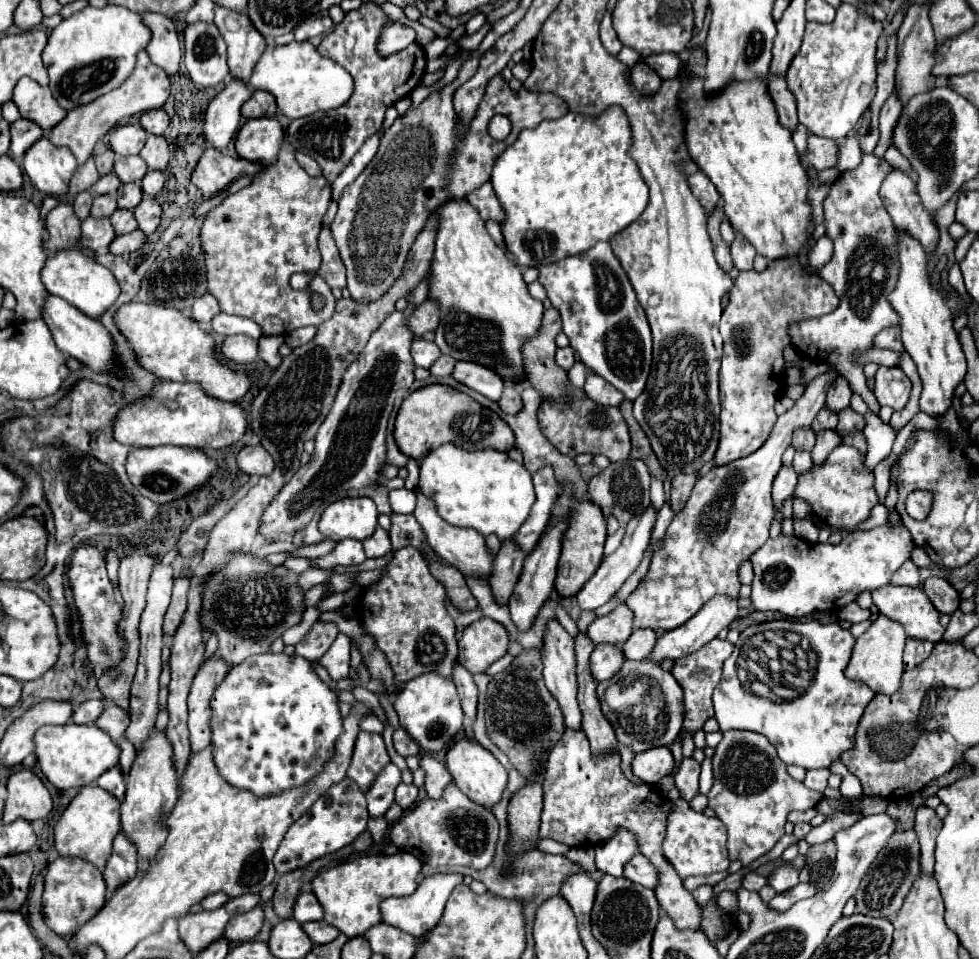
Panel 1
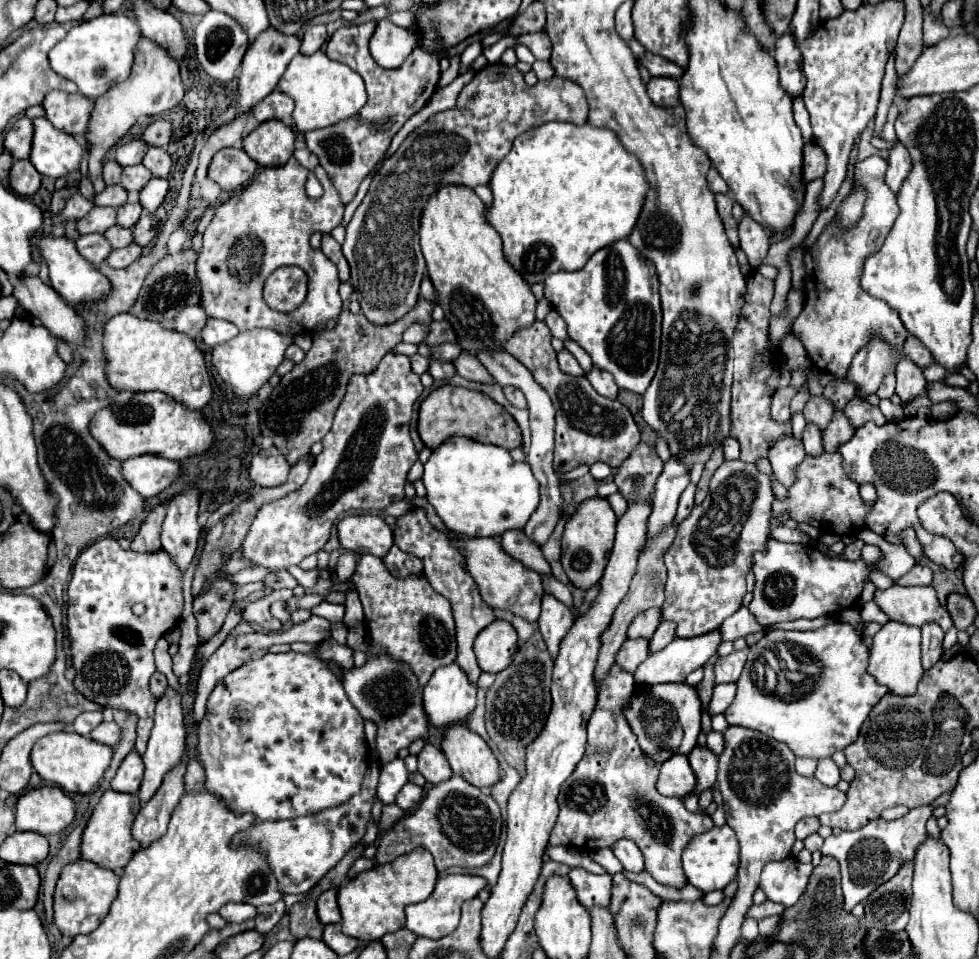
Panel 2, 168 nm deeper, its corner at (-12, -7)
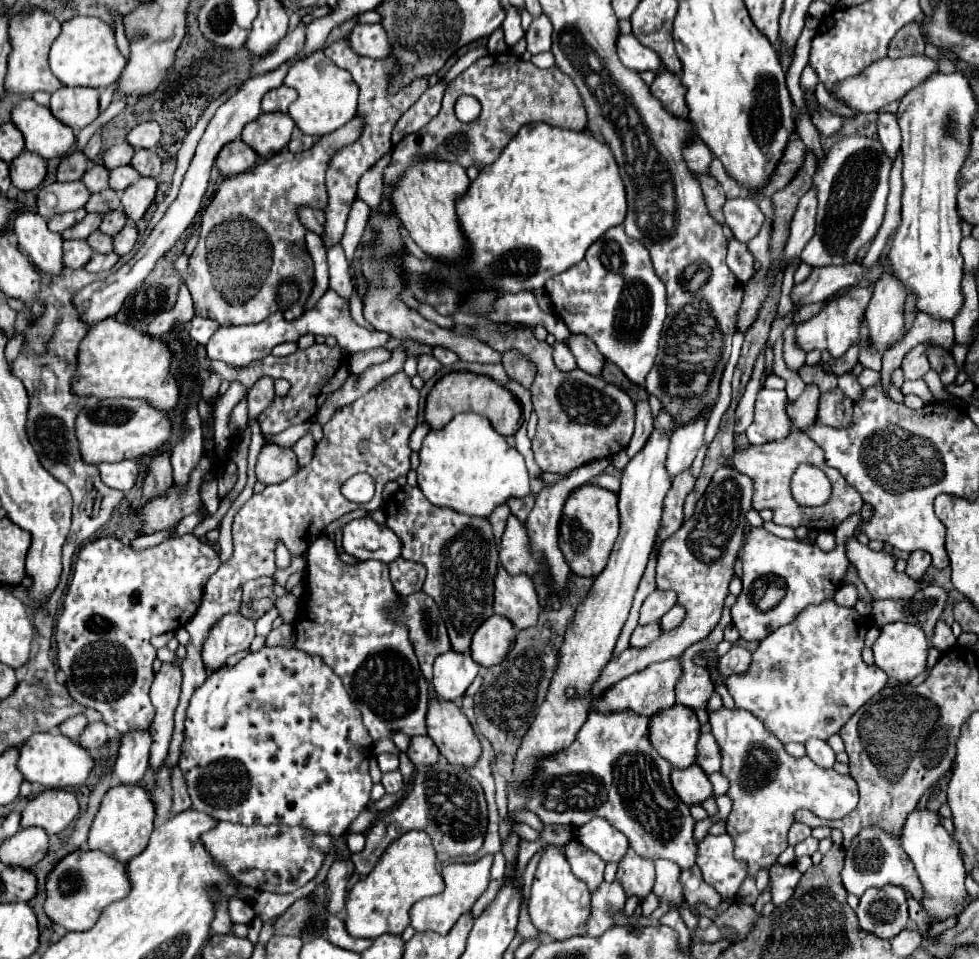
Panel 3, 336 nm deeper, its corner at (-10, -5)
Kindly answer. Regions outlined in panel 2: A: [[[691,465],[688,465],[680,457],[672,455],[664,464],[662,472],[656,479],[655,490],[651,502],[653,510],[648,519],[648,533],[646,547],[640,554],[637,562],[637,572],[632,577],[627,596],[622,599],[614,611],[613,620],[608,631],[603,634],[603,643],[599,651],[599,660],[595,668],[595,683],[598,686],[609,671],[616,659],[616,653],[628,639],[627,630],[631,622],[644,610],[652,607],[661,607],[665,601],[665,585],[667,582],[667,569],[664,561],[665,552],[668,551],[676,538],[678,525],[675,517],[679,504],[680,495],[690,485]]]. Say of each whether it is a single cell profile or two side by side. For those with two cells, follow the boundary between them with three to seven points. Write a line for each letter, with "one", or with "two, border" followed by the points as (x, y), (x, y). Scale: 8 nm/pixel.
A: two, border (674, 521), (672, 520), (665, 524), (654, 537), (647, 541)

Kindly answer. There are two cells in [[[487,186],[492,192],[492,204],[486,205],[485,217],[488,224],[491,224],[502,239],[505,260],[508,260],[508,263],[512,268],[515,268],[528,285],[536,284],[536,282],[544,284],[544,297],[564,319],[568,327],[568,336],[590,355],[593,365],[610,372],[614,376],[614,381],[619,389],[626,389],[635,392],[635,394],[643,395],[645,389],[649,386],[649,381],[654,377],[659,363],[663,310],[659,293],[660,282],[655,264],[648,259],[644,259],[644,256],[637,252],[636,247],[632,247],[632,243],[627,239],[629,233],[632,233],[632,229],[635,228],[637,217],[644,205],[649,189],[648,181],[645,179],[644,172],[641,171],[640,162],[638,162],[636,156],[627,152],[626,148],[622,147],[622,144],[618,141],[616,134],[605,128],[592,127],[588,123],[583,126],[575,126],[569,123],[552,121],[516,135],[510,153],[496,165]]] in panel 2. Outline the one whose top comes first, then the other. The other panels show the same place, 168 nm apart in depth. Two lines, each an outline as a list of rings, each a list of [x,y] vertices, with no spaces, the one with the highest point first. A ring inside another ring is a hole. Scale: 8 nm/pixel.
[[[559,121],[516,135],[510,153],[496,165],[487,186],[492,192],[492,204],[486,205],[486,221],[502,239],[505,260],[528,285],[544,283],[554,272],[580,270],[600,248],[627,239],[649,189],[640,162],[622,147],[614,132],[588,123],[575,126]]]
[[[622,238],[594,252],[580,270],[554,272],[543,284],[544,297],[564,319],[568,336],[586,350],[593,365],[610,372],[619,389],[643,395],[656,373],[661,350],[663,310],[655,264],[644,259],[628,239]]]

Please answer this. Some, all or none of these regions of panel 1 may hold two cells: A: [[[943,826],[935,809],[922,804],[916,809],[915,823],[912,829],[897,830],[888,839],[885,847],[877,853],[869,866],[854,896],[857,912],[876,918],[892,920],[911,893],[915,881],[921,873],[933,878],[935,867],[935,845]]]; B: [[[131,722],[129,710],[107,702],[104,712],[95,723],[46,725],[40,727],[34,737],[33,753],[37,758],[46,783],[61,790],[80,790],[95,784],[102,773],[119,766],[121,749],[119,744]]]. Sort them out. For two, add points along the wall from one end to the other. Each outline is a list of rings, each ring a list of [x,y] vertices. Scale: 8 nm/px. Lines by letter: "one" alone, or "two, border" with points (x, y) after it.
A: two, border (914, 828), (919, 842), (919, 862), (922, 872)
B: two, border (96, 724), (107, 733), (118, 744)

